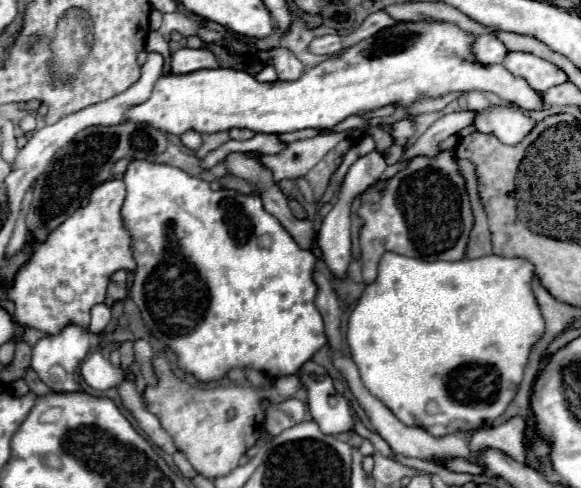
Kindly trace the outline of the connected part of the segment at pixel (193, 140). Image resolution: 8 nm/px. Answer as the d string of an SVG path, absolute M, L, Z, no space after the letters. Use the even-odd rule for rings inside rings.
M194 130L184 132L184 134L180 136L180 140L182 140L182 144L184 144L186 148L190 148L190 150L198 150L198 148L200 148L200 144L202 144L200 134L198 134L198 132L194 132Z

